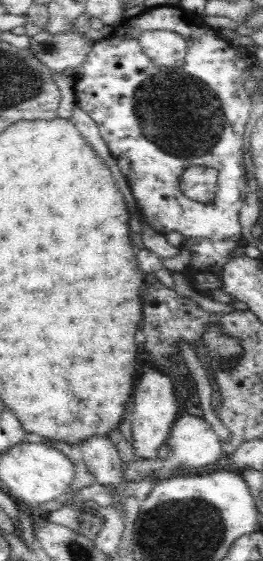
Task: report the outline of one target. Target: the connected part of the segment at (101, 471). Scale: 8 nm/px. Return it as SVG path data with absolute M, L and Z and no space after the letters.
M91 436L80 447L82 458L101 486L115 488L123 482L122 461L117 452L115 439L108 436Z

